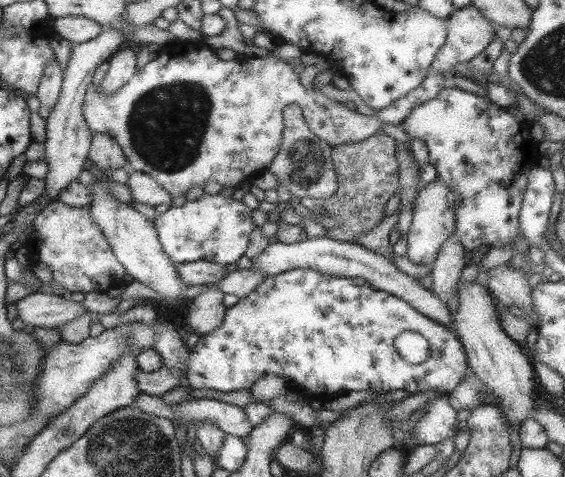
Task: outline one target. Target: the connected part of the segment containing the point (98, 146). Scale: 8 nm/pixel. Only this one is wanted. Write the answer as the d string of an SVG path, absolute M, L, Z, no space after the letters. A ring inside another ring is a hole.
M92 133L88 157L102 171L109 168L127 168L127 161L120 146L108 134Z

